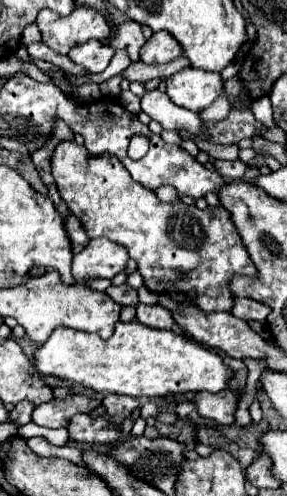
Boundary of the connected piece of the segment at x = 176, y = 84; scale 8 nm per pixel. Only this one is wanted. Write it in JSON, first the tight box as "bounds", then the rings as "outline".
{"bounds":[167,67,251,111],"outline":[[[189,67],[167,79],[167,95],[171,97],[171,101],[193,111],[201,111],[205,107],[201,99],[207,99],[207,107],[209,107],[223,87],[227,89],[231,107],[245,107],[245,109],[251,107],[251,103],[241,103],[241,99],[237,99],[237,95],[241,95],[241,83],[237,83],[237,77],[229,81],[221,81],[219,73],[207,73]]]}

